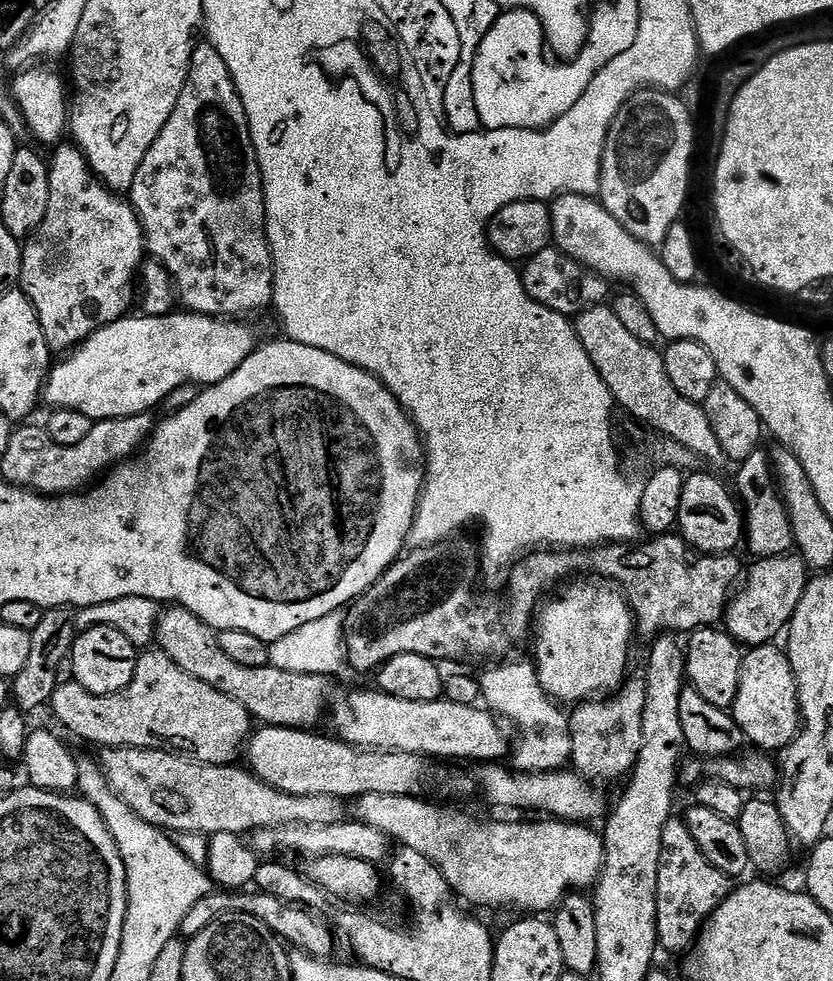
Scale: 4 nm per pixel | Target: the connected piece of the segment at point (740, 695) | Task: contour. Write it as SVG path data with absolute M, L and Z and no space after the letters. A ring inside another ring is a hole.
M775 643L748 648L736 679L736 696L730 715L735 720L745 741L769 754L779 753L796 737L801 726L798 685L787 651Z

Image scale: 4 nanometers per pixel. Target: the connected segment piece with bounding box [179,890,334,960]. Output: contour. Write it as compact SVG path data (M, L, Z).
M214 890L209 896L204 896L198 902L194 902L194 906L190 906L190 914L186 914L186 918L182 918L179 935L184 938L197 936L219 916L224 916L228 912L241 912L247 916L258 918L272 931L272 935L283 941L285 945L293 944L293 949L296 952L305 952L307 956L313 956L316 960L328 960L331 957L332 944L334 945L333 933L308 909L295 904L287 904L285 900L268 896L262 891L257 891L256 896L242 895L246 894Z

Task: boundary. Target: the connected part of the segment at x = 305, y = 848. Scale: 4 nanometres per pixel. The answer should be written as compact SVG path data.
M341 818L330 826L306 826L305 824L283 824L277 828L257 828L250 836L250 847L257 854L264 852L297 852L312 860L327 856L345 856L365 860L367 864L379 865L379 860L387 861L390 856L390 841L373 827L368 827L354 818Z

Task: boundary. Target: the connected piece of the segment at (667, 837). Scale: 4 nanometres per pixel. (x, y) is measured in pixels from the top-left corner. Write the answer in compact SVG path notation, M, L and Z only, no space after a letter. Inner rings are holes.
M669 818L662 830L662 854L658 858L656 939L659 947L663 951L665 948L668 952L687 953L733 887L733 877L706 862L706 854L698 850L698 842L694 842L694 834L690 834L687 823L683 819Z

